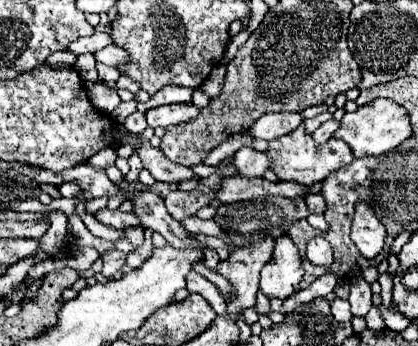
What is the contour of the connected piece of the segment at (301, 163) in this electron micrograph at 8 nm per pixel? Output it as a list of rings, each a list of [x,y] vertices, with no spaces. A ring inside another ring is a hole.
[[[296,128],[296,132],[290,132],[288,136],[280,136],[272,142],[268,142],[268,150],[266,154],[270,156],[270,170],[278,176],[278,180],[290,180],[290,182],[298,182],[304,186],[312,186],[320,180],[324,180],[330,172],[350,164],[354,160],[352,150],[348,148],[346,142],[342,140],[328,140],[326,144],[316,144],[312,142],[312,136],[302,128]]]

